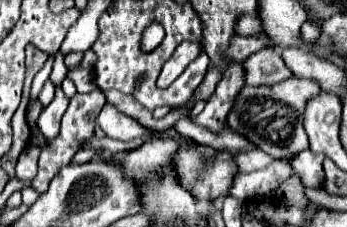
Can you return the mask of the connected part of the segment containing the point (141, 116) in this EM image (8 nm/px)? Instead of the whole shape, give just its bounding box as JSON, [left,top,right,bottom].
[105,90,191,132]

